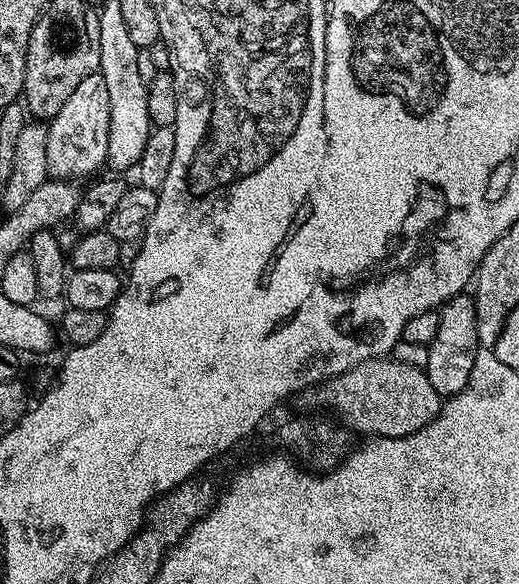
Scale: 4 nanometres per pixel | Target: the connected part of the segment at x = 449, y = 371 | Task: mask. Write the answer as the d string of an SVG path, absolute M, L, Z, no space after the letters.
M467 293L454 295L448 303L438 308L438 313L437 337L433 337L433 341L426 348L425 370L429 377L429 385L437 389L439 396L450 397L461 393L461 389L469 385L469 373L473 373L473 361L481 349L475 300Z

